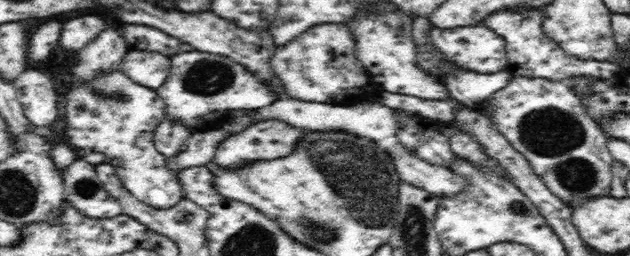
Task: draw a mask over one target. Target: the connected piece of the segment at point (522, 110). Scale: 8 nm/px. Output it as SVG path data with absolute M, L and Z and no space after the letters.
M514 77L508 87L498 89L492 97L494 101L490 102L496 105L490 115L492 122L510 146L529 161L552 194L568 206L600 195L610 196L614 159L607 147L609 137L587 114L568 83Z

